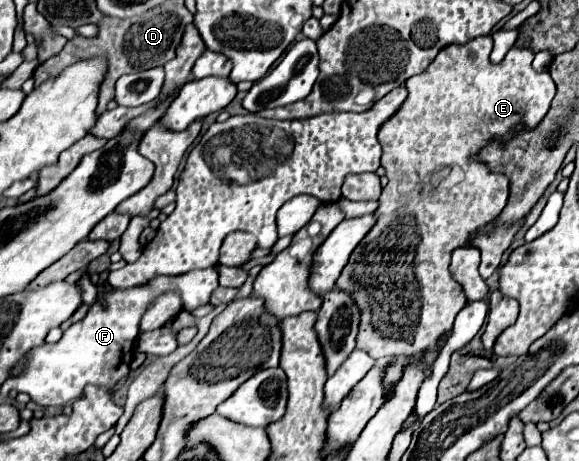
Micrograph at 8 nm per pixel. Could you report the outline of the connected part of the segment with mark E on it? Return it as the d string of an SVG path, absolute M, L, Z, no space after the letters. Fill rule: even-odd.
M476 37L466 45L448 45L428 65L428 71L406 81L408 97L398 113L388 119L380 131L378 141L384 149L382 167L386 169L388 185L382 189L380 207L376 211L376 225L360 241L350 255L348 265L336 281L336 287L348 291L362 311L358 347L368 351L370 357L380 359L388 355L410 357L426 347L434 345L446 331L452 329L456 315L466 305L466 295L460 283L452 281L448 271L450 255L458 247L480 249L479 273L486 280L501 264L503 253L513 242L516 223L497 224L491 234L478 234L502 213L510 193L510 181L506 175L494 175L486 163L478 159L478 153L490 143L500 141L506 145L514 135L524 129L534 129L550 109L556 85L552 77L532 69L534 53L528 47L512 47L508 55L498 63L490 63L492 37Z

